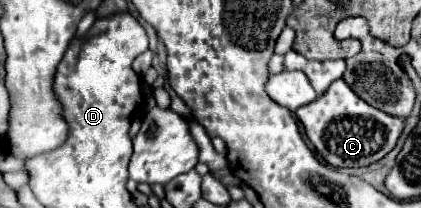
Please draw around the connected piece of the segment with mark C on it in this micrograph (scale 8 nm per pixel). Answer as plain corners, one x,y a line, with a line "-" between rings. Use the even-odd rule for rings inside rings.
336,79
326,93
322,93
316,101
300,107
296,117
304,125
306,137
318,151
318,155
334,167
364,167
378,159
382,159
388,151
394,149
402,129
404,119
392,117
374,109
366,101
362,101
346,83
344,79
-
346,121
358,121
348,123

